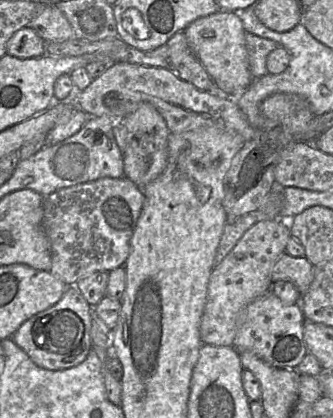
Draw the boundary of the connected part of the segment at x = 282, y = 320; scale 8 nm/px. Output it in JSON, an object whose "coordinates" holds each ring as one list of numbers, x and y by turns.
{"coordinates":[[270,290,245,309,245,320,237,331,233,347,239,353,253,352,273,367,297,370,308,353,303,335,304,322,305,317,299,304,285,305]]}

